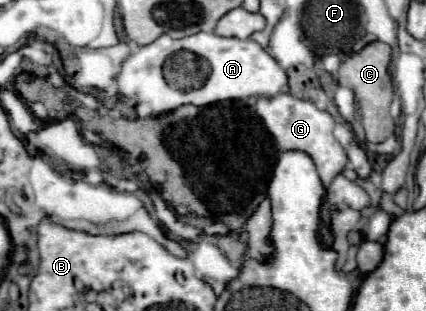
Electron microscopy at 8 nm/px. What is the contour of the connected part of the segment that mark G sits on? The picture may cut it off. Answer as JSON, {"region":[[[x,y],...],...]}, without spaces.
{"region":[[[278,94],[278,96],[270,96],[270,98],[260,98],[256,102],[256,112],[264,120],[266,128],[275,138],[276,148],[302,150],[302,152],[310,154],[310,158],[314,160],[314,164],[318,168],[318,174],[320,174],[320,180],[322,180],[324,188],[328,188],[330,182],[346,166],[348,156],[346,156],[344,148],[340,146],[340,142],[332,134],[334,118],[328,112],[318,110],[312,102],[294,98],[290,94]]]}

